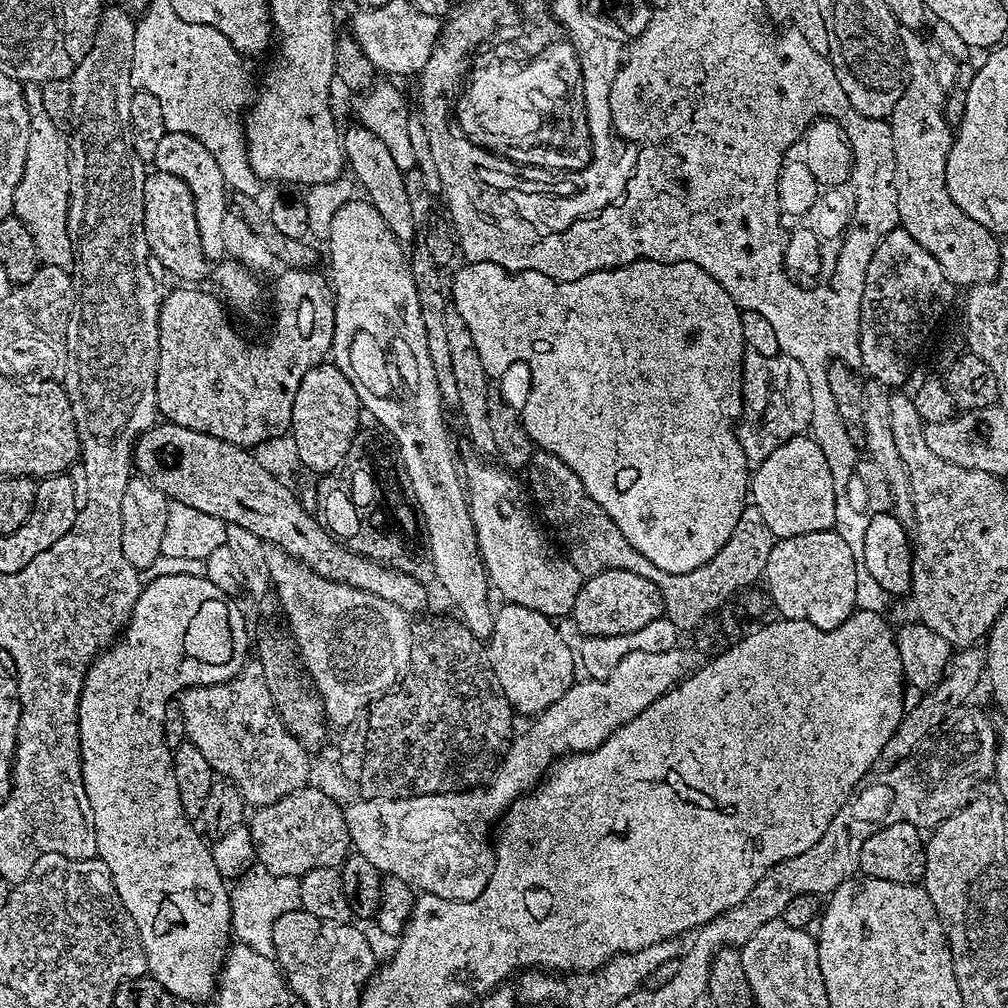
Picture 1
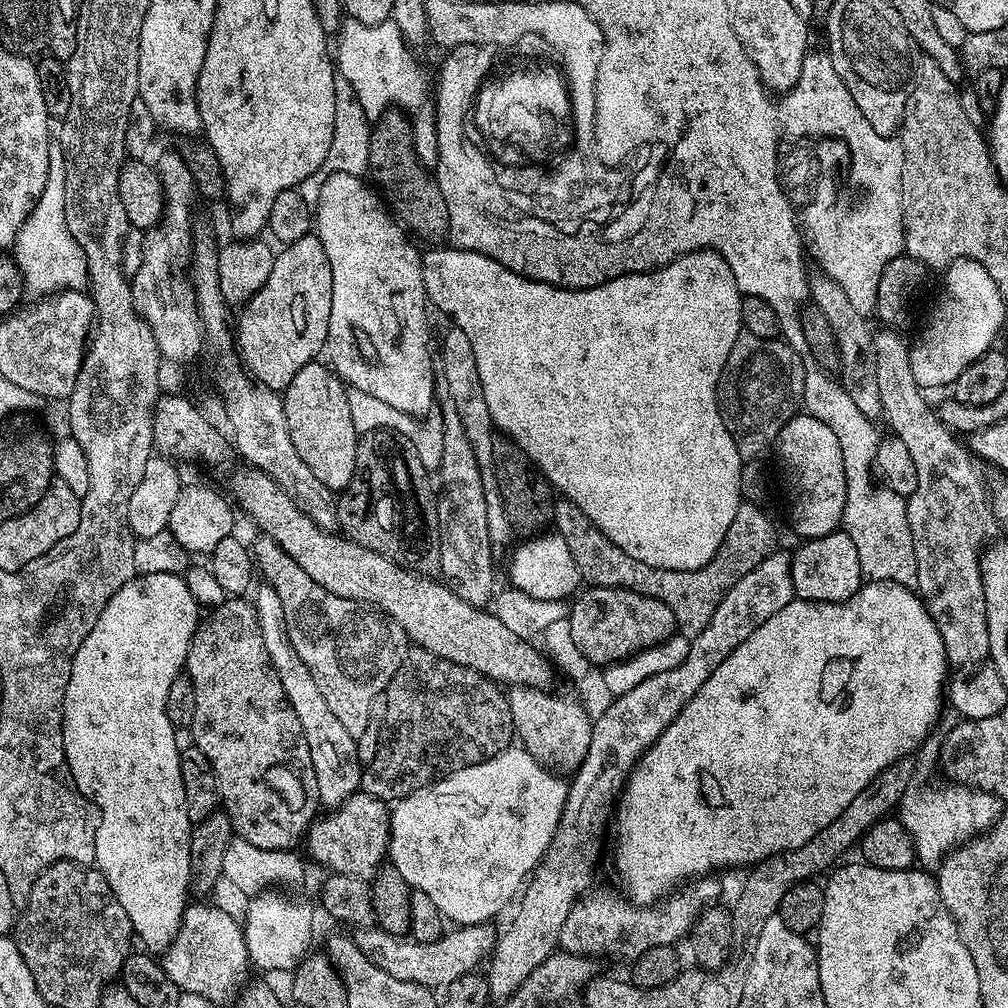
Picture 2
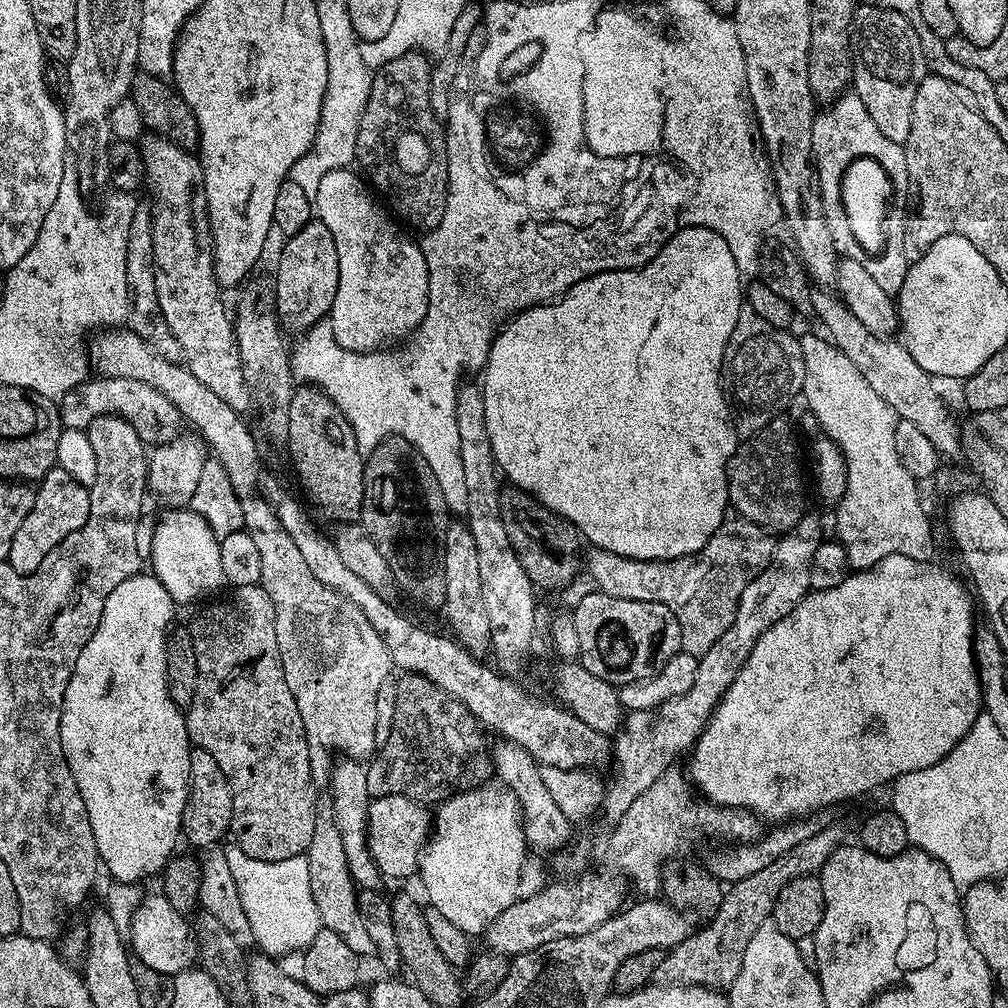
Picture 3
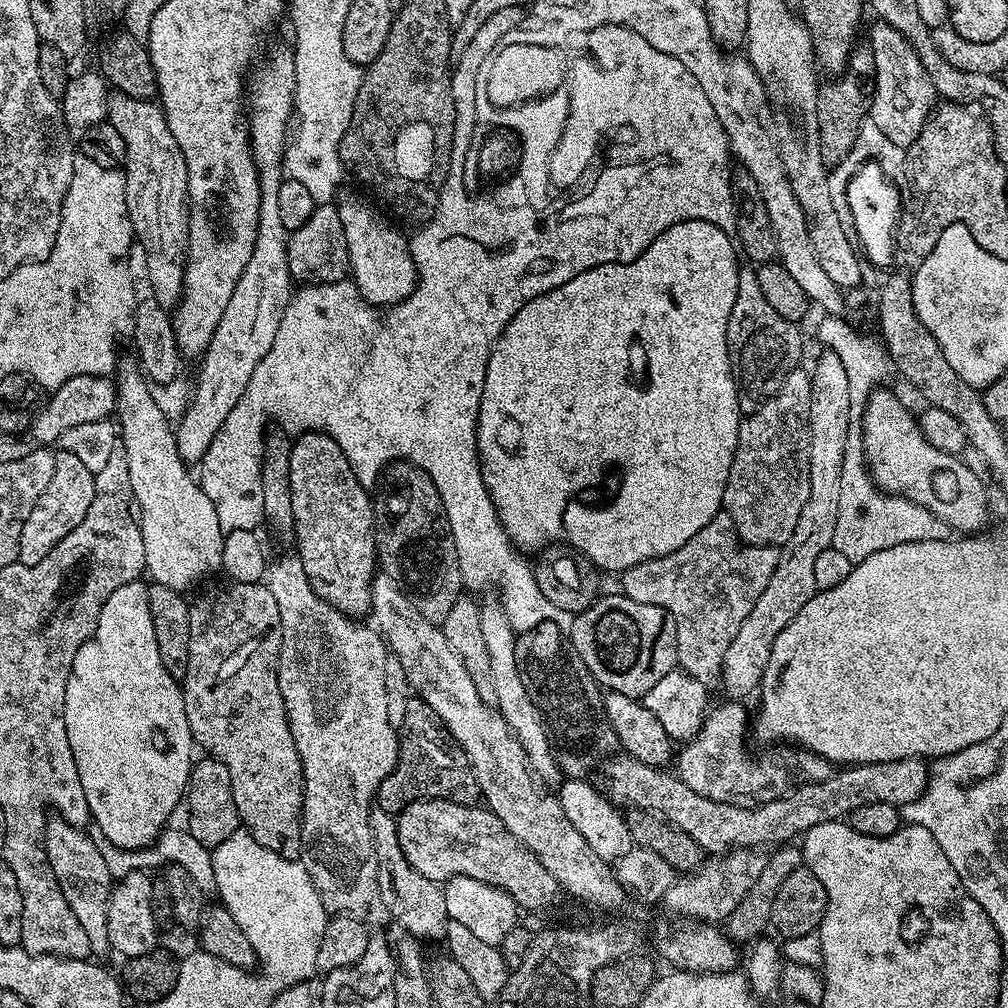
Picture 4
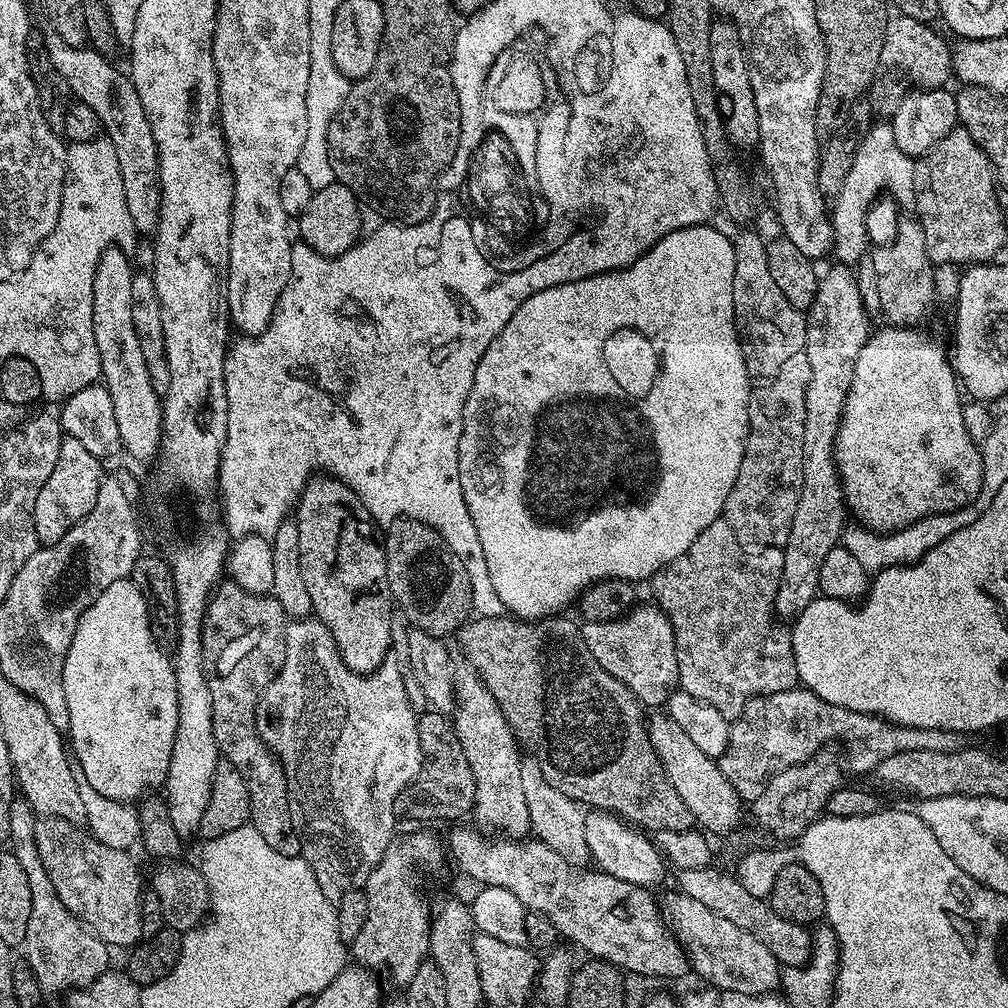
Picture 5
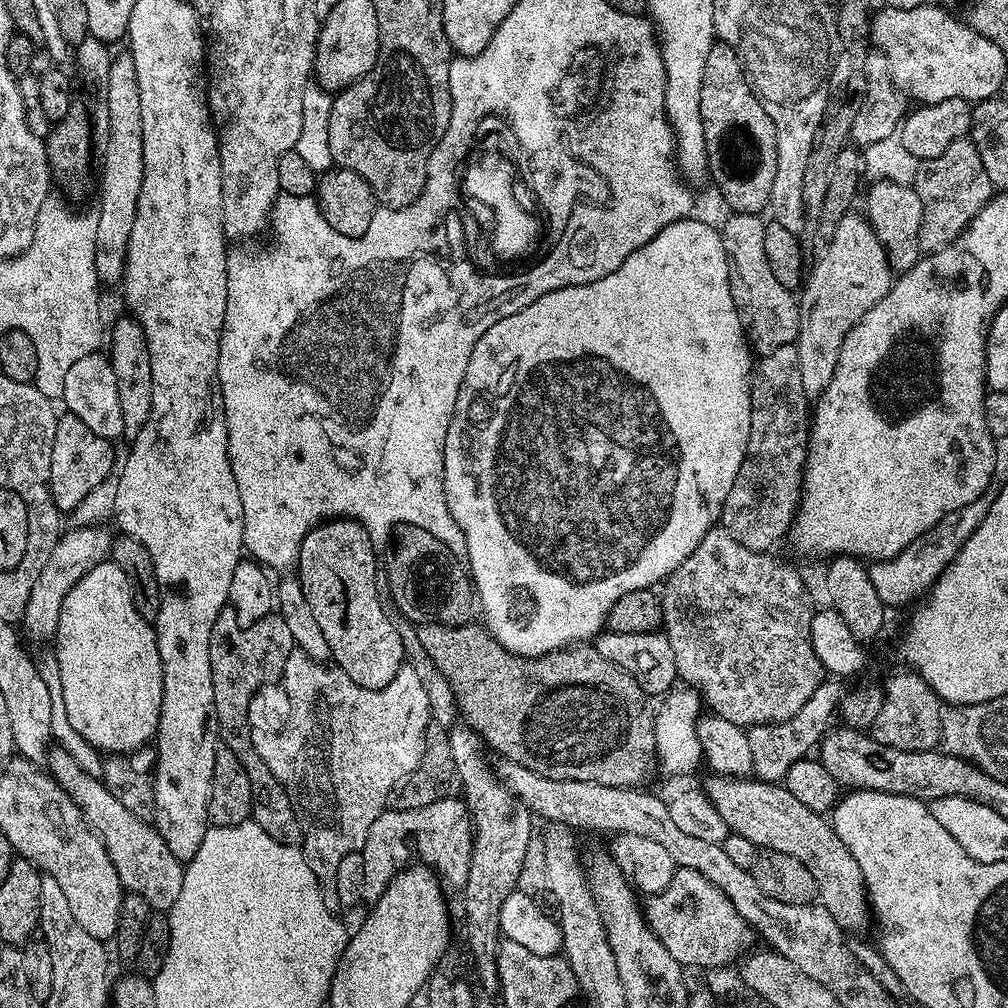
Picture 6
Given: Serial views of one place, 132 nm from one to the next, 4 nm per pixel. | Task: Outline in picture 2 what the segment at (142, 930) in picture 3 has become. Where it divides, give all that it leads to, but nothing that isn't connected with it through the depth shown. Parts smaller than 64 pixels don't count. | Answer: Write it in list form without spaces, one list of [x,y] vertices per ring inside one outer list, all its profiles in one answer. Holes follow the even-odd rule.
[[[213,902],[189,903],[184,910],[184,917],[174,942],[163,953],[162,963],[170,982],[174,982],[174,986],[178,986],[181,993],[198,994],[218,1006],[228,1003],[231,1005],[241,995],[244,985],[250,980],[250,976],[248,976],[250,961],[241,921],[230,917]]]

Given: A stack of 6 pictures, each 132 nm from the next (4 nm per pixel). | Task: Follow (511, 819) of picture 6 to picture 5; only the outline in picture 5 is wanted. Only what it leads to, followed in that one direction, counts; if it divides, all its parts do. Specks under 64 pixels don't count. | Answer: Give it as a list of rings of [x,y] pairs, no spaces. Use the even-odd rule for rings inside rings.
[[[450,651],[450,662],[453,666],[456,737],[462,746],[462,754],[466,754],[466,762],[470,762],[470,774],[474,774],[475,823],[489,824],[493,833],[503,834],[508,838],[527,837],[532,823],[526,810],[526,797],[522,794],[521,745],[506,722],[494,694],[490,694],[490,690],[482,682],[480,675],[472,669],[463,652]]]

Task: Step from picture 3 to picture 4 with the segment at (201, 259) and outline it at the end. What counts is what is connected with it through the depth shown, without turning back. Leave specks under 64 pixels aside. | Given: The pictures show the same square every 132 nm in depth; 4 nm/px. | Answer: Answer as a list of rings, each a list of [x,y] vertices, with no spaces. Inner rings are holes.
[[[115,93],[109,97],[107,123],[112,124],[118,134],[122,134],[122,142],[126,146],[122,171],[126,178],[126,214],[130,218],[132,235],[135,243],[146,250],[146,270],[150,270],[150,282],[158,302],[165,310],[175,309],[184,289],[184,266],[188,251],[186,160],[182,158],[182,150],[178,150],[178,142],[174,142],[174,134],[170,134],[170,126],[166,126],[164,112],[155,101]]]

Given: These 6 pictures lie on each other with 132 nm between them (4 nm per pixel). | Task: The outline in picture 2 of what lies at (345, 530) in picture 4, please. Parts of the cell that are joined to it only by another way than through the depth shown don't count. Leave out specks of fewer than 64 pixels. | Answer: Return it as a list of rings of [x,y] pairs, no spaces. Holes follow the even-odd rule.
[[[324,362],[302,366],[302,370],[294,374],[294,382],[282,393],[286,426],[290,426],[290,438],[298,455],[310,470],[314,470],[314,475],[333,490],[346,487],[355,470],[358,433],[354,418],[350,418],[348,393],[344,381]]]

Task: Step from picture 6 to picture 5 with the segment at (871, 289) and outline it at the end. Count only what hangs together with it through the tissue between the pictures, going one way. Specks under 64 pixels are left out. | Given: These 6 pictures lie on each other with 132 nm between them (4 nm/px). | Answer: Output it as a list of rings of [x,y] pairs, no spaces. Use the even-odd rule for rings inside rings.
[[[836,266],[828,277],[825,275],[814,302],[806,309],[808,325],[803,351],[806,358],[810,358],[810,386],[806,386],[806,434],[802,434],[802,494],[798,498],[798,510],[794,510],[794,526],[790,530],[790,538],[783,547],[784,565],[774,609],[777,617],[795,618],[816,599],[820,592],[818,574],[822,574],[822,561],[826,554],[830,554],[830,550],[841,543],[846,527],[844,483],[836,469],[836,439],[846,394],[850,394],[850,382],[854,382],[854,362],[858,362],[858,354],[870,335],[868,316],[864,313],[864,296],[860,293],[855,278],[848,272],[851,271],[847,267]]]

